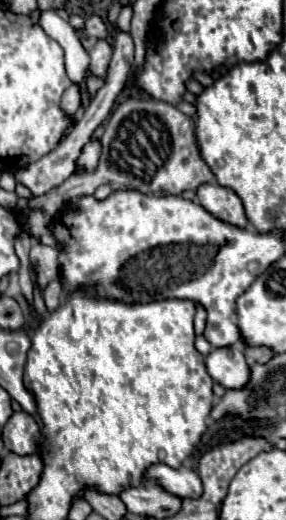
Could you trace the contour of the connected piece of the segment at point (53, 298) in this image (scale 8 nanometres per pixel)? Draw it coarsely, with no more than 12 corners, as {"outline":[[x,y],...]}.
{"outline":[[57,281],[47,285],[43,299],[49,311],[61,305],[63,289]]}

